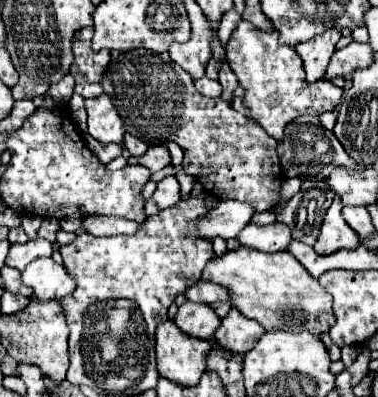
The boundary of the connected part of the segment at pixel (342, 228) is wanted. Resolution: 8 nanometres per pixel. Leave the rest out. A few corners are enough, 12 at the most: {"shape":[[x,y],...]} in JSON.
{"shape":[[335,195],[321,225],[315,251],[331,255],[355,249],[359,235],[343,219]]}

